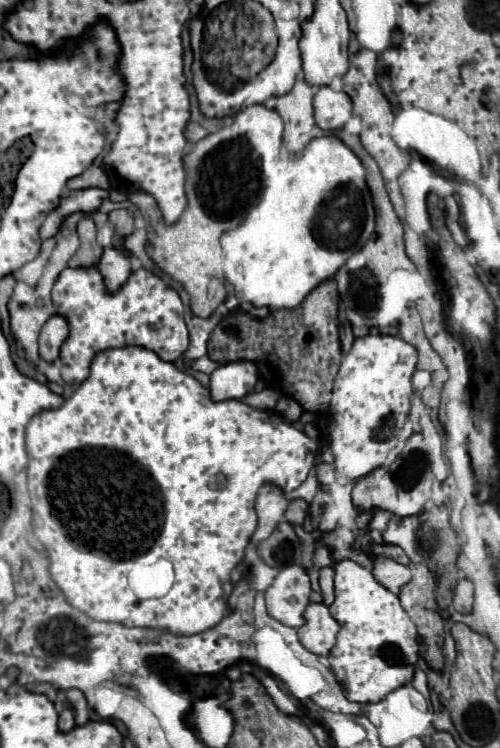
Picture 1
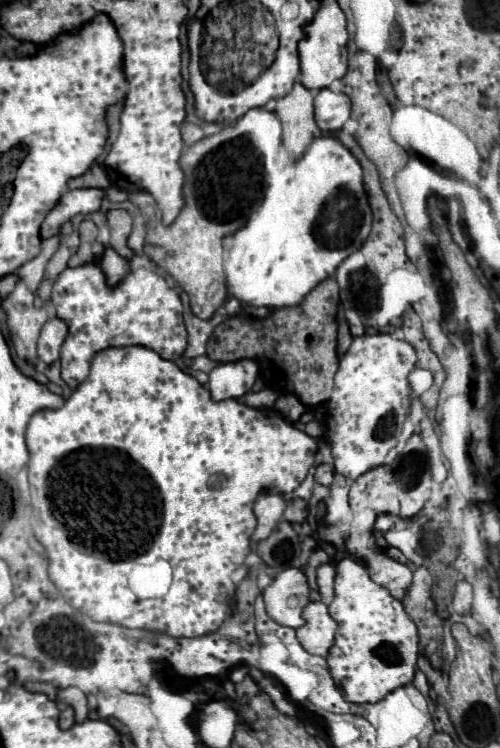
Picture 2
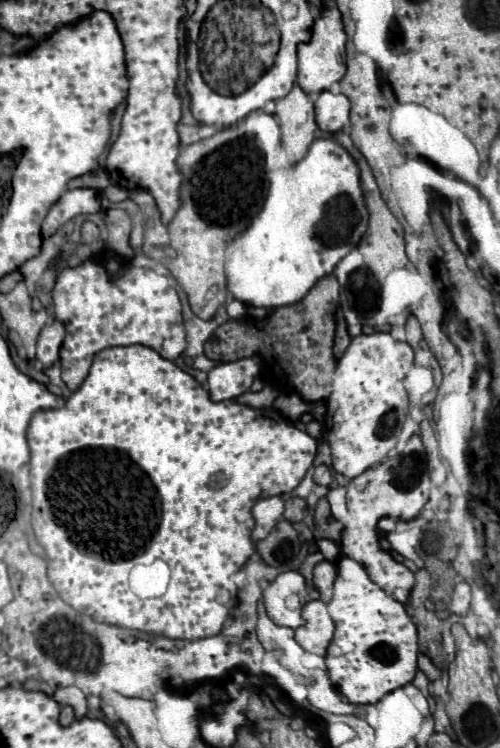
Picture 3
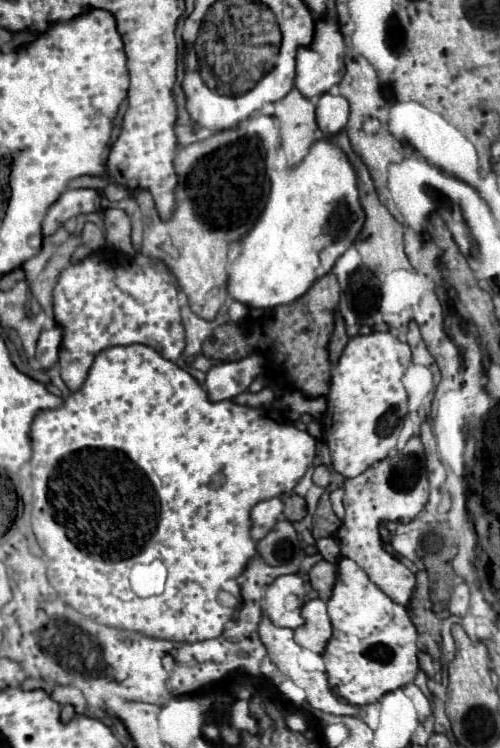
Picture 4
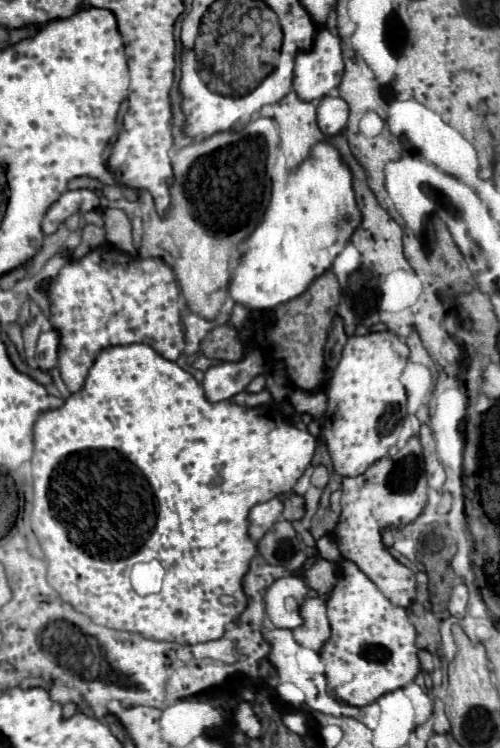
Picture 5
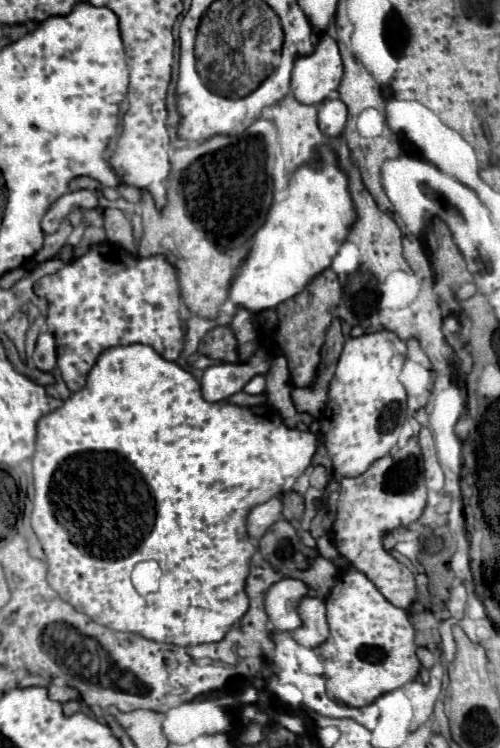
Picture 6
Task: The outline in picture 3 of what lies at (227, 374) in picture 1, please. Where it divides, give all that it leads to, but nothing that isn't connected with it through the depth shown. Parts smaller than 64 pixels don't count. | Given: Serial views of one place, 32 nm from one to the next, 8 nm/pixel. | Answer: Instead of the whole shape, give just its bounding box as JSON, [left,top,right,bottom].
[208,358,260,402]

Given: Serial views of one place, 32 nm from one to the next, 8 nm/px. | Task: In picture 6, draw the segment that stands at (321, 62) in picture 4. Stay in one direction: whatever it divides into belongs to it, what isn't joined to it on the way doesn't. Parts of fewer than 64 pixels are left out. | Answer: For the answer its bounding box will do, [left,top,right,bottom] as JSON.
[292,32,342,104]

